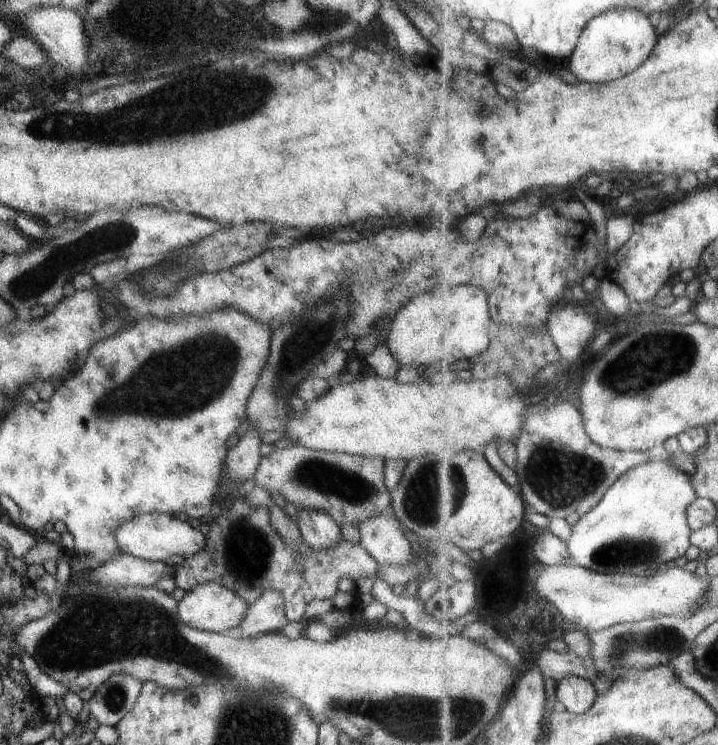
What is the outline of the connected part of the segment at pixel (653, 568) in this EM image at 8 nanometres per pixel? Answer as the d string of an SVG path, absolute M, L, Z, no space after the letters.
M665 455L660 461L650 461L636 466L608 490L606 498L590 514L581 517L574 526L572 538L566 542L574 564L610 574L649 574L662 571L666 564L684 558L693 545L694 530L690 524L690 507L698 498L692 474L681 470L673 458Z

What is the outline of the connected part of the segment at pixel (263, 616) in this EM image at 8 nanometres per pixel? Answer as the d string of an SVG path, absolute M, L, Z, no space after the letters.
M266 590L258 601L248 605L246 616L237 627L244 637L254 638L258 634L280 631L286 623L282 594L276 590Z

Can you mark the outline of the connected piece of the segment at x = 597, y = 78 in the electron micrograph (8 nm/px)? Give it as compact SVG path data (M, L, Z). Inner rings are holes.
M618 8L594 18L590 26L586 26L578 50L572 56L574 72L588 82L612 82L634 70L638 70L652 56L661 40L658 28L652 24L650 16L644 11Z

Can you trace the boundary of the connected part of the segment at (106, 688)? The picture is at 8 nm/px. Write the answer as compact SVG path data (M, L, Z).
M112 676L92 696L89 702L90 716L100 725L116 726L136 704L142 686L142 682L132 676Z

